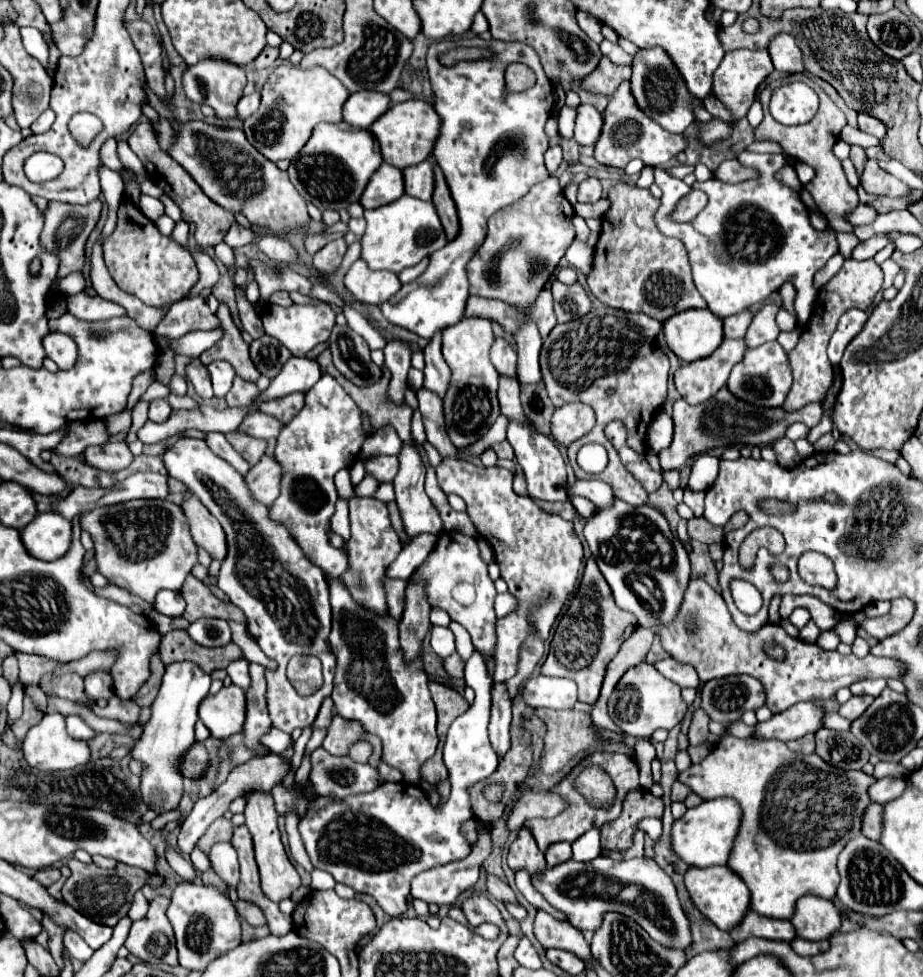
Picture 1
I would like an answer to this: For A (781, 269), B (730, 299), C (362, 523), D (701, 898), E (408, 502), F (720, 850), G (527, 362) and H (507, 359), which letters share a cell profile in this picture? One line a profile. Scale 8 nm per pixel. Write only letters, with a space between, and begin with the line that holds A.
A B
C
D
E
F
G
H

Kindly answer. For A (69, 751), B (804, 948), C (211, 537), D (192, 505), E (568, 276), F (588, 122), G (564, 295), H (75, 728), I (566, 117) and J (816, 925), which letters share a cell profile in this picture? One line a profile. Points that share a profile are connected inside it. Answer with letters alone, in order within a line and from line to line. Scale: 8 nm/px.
A
B
C D
E
F
G
H
I
J

